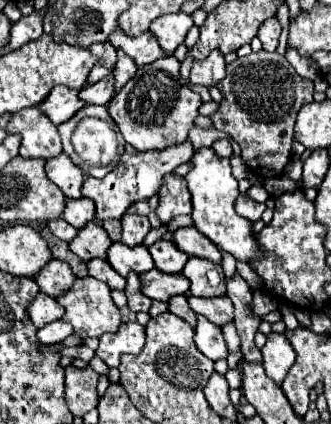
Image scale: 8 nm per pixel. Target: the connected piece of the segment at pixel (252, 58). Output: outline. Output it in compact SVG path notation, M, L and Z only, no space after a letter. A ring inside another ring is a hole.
M252 52L244 58L234 60L232 64L226 66L226 78L218 82L218 88L222 92L222 102L218 112L212 116L212 122L218 130L226 130L242 148L242 160L246 162L246 166L260 174L262 178L270 178L270 176L280 176L284 172L284 166L288 164L292 150L290 144L294 140L294 122L296 122L296 114L298 110L312 102L312 94L314 94L314 84L312 80L306 80L302 76L296 74L296 70L292 68L292 64L276 54L276 52Z

